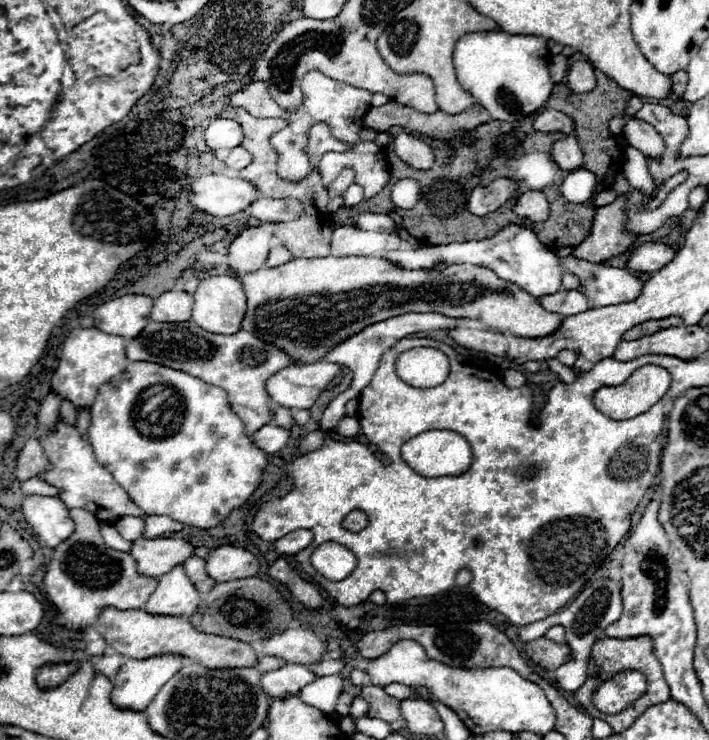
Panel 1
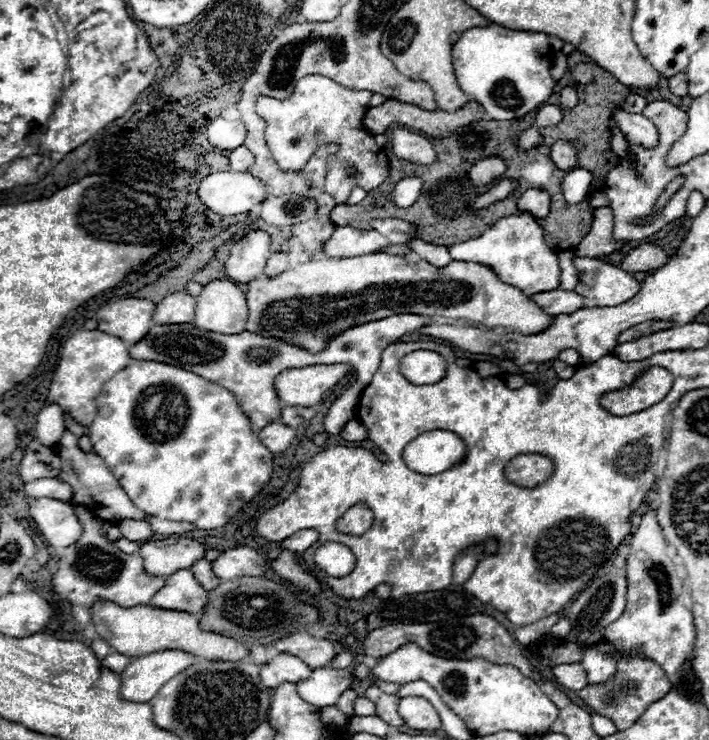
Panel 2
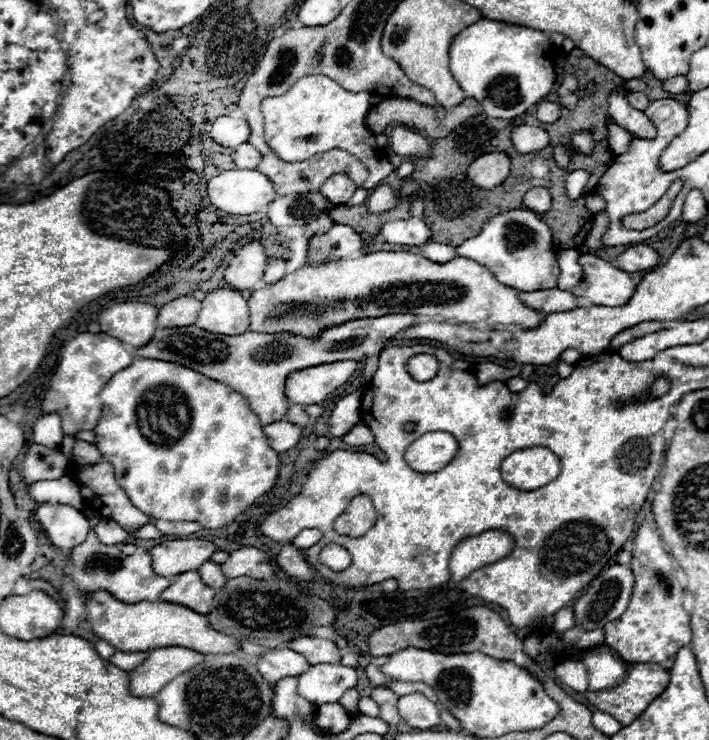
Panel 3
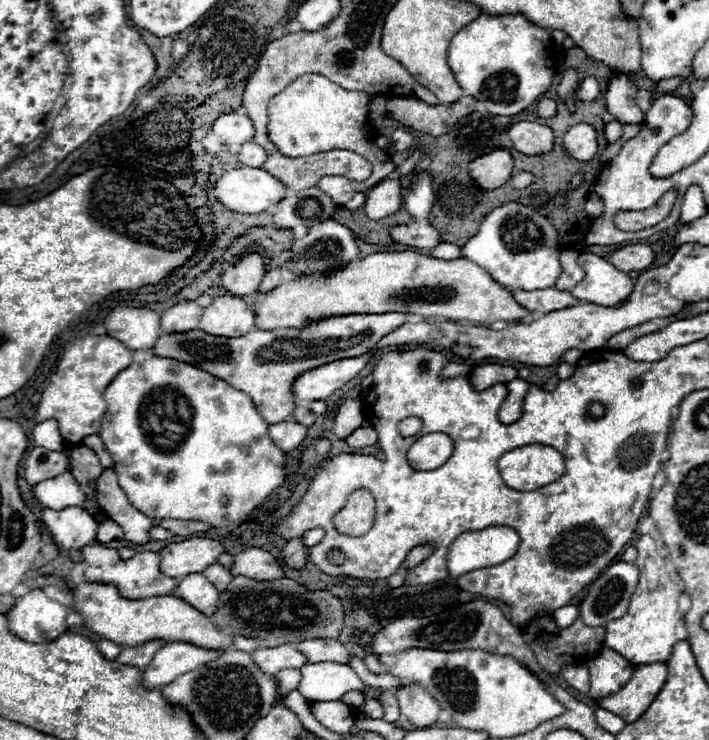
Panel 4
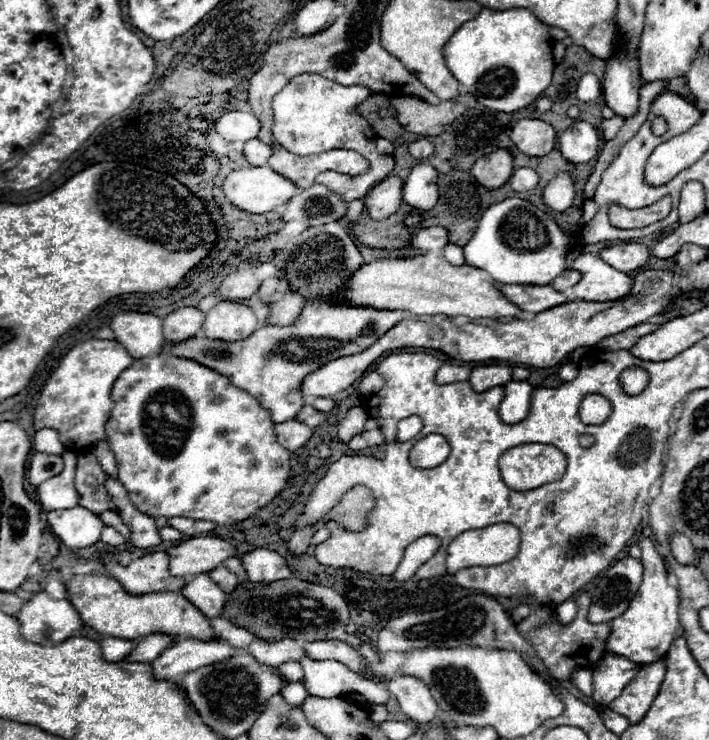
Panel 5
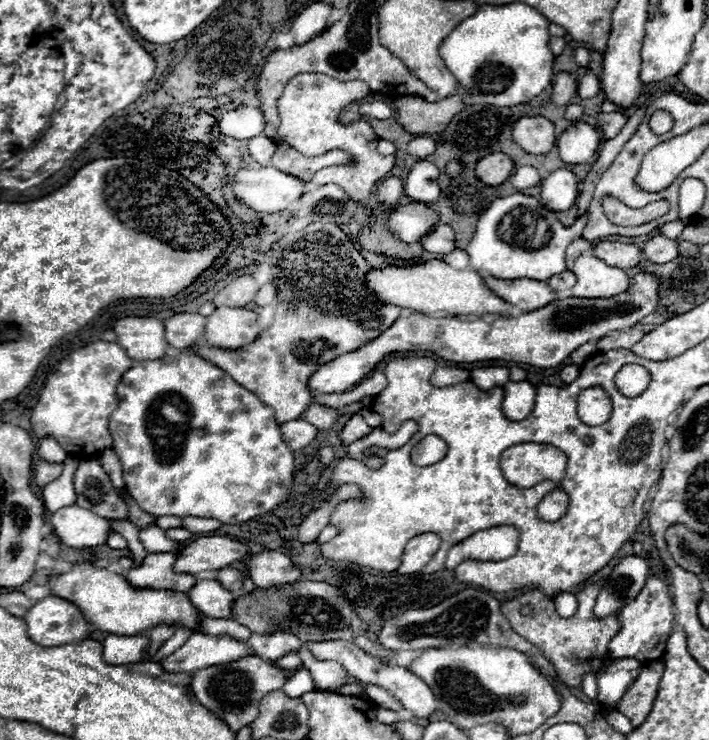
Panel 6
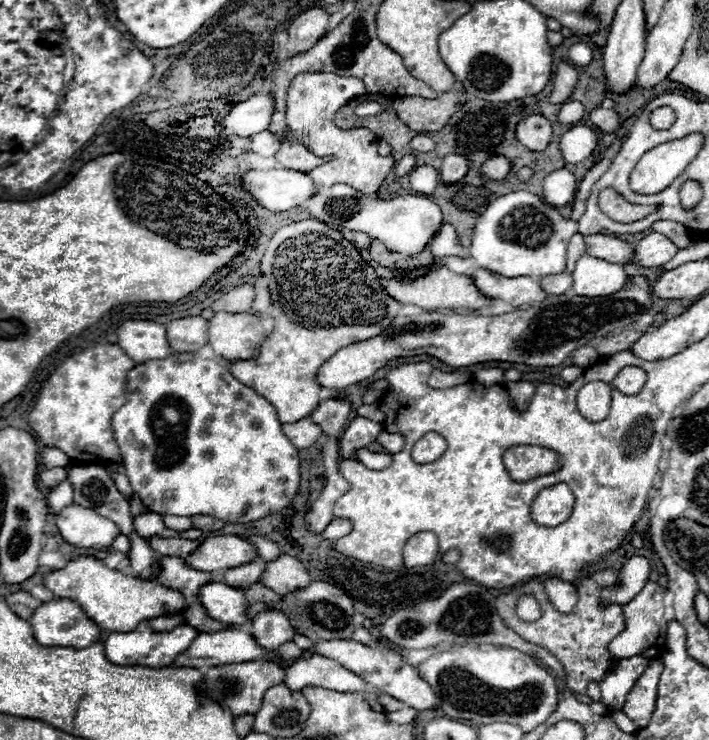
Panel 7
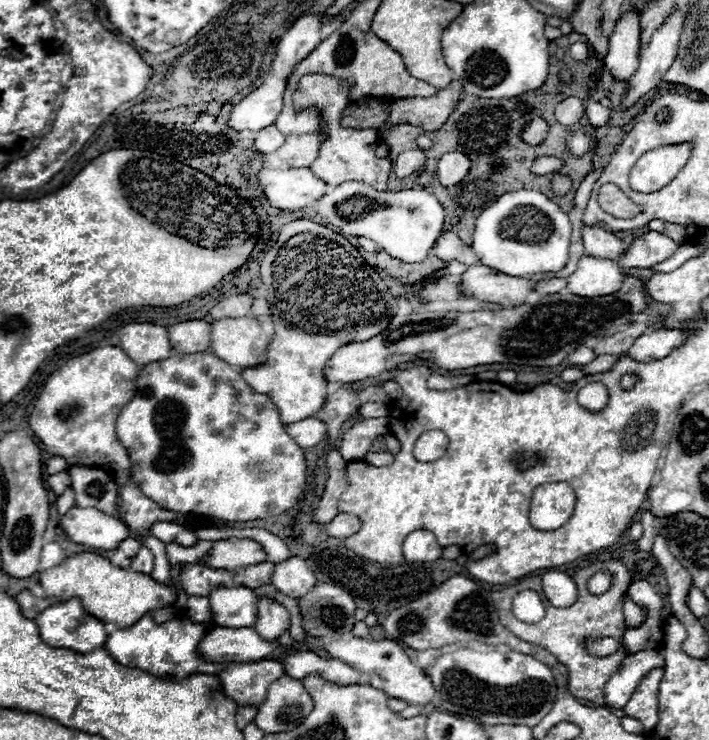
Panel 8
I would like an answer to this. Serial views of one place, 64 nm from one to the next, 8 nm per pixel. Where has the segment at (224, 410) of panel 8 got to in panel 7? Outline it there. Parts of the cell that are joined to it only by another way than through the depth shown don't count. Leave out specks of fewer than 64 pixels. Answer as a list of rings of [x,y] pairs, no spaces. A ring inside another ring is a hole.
[[[184,352],[184,354],[172,354],[164,360],[150,360],[144,364],[138,364],[130,374],[128,374],[128,402],[116,412],[112,418],[114,426],[114,436],[120,444],[122,456],[124,456],[124,468],[126,476],[130,478],[132,490],[146,502],[146,506],[156,512],[156,514],[174,514],[174,516],[214,516],[224,522],[252,522],[266,518],[270,514],[280,512],[282,508],[290,506],[294,494],[300,488],[300,456],[296,446],[288,440],[288,436],[282,432],[282,424],[276,416],[274,406],[260,394],[256,394],[252,388],[246,384],[238,382],[228,366],[216,358],[200,358],[196,352]]]

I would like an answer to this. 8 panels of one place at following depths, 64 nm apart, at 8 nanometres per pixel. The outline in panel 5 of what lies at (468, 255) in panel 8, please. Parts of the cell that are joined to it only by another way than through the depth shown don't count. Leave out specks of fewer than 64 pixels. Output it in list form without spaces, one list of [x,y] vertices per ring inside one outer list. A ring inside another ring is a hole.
[[[418,228],[412,234],[412,244],[424,252],[440,252],[450,244],[446,228]]]

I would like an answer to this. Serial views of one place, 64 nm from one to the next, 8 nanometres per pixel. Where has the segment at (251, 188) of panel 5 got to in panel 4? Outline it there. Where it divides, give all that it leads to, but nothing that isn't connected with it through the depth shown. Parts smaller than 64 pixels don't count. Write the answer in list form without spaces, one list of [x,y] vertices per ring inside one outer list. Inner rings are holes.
[[[234,168],[216,180],[216,198],[232,212],[270,212],[290,190],[264,168]]]

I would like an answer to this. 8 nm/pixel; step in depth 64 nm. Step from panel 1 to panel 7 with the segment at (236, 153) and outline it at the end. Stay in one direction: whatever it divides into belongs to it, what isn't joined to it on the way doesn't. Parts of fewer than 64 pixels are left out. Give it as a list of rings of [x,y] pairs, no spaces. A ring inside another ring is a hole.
[[[270,130],[258,132],[252,136],[252,152],[260,154],[260,156],[272,156],[278,152],[282,144],[282,138],[278,134],[272,134]]]

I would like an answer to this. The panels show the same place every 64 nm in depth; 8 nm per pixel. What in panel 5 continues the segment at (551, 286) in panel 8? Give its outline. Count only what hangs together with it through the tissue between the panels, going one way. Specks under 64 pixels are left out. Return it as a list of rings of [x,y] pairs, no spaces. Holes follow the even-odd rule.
[[[566,270],[556,280],[552,280],[550,286],[556,288],[556,290],[560,290],[560,292],[564,292],[566,288],[572,288],[574,284],[578,284],[578,280],[580,280],[580,274],[576,270]]]

